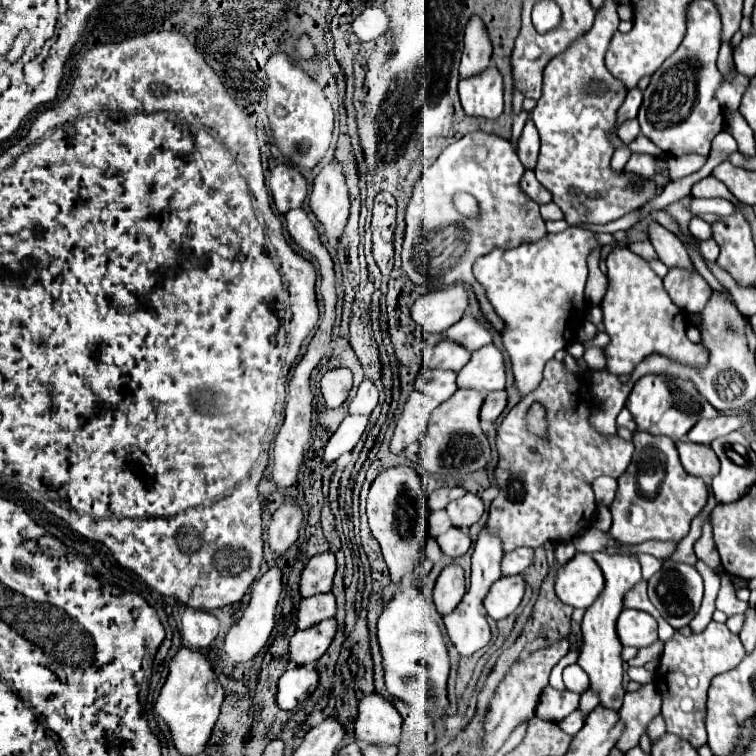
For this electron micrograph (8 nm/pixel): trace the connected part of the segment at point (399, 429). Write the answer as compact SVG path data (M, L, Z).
M412 391L404 411L396 423L392 441L390 441L390 451L392 453L400 453L402 449L406 449L410 443L418 441L420 435L426 431L426 423L430 417L430 411L436 407L438 403L434 399L428 399L428 395L420 395L420 391Z

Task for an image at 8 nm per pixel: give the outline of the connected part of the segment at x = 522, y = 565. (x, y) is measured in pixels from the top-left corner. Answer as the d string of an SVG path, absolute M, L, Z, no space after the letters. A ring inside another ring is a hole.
M520 547L502 557L502 575L520 575L534 559L534 549Z

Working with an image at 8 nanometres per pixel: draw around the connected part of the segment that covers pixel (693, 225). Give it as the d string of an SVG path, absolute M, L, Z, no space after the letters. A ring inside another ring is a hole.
M697 216L690 220L689 230L696 239L706 240L712 237L711 225Z

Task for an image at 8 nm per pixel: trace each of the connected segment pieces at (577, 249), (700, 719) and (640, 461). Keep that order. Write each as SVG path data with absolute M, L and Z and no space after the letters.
M568 227L564 233L548 233L536 243L522 243L516 249L494 249L474 263L474 277L486 289L486 297L494 307L496 315L504 323L502 345L510 357L514 387L522 397L532 393L540 381L544 365L556 355L556 351L566 349L576 335L580 321L586 315L588 303L584 297L584 285L588 279L588 255L598 245L594 233L580 227Z
M710 623L700 635L680 635L676 633L660 655L656 669L656 687L662 695L662 715L666 721L666 731L680 735L692 747L702 747L706 743L704 715L706 715L706 693L712 677L734 669L746 651L738 635L732 635L724 623Z
M634 431L632 441L636 451L624 475L618 477L616 499L610 505L614 521L608 533L622 545L638 545L648 539L678 543L688 535L690 521L700 513L708 499L706 483L684 471L670 437Z

